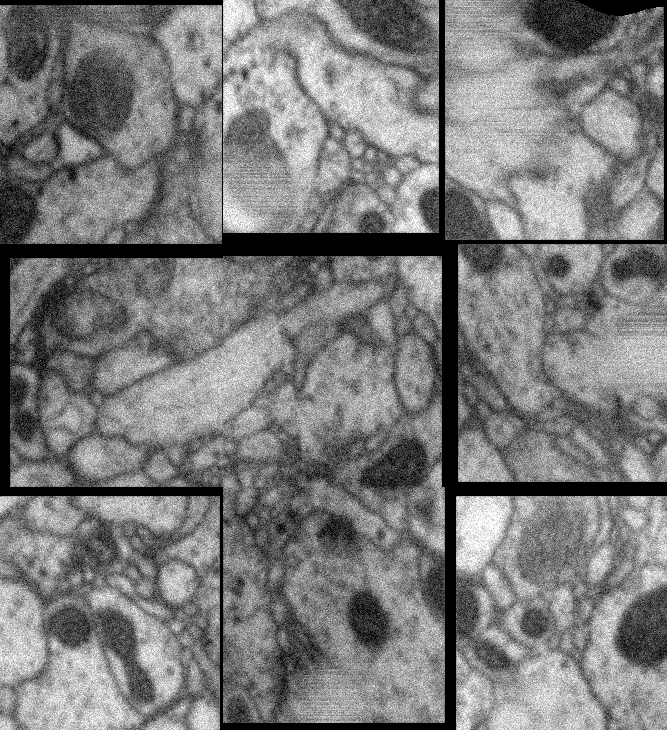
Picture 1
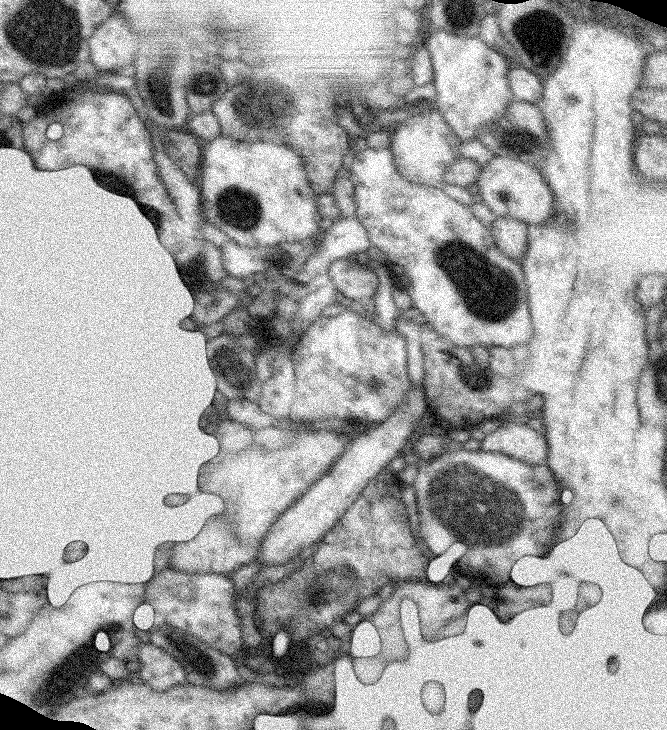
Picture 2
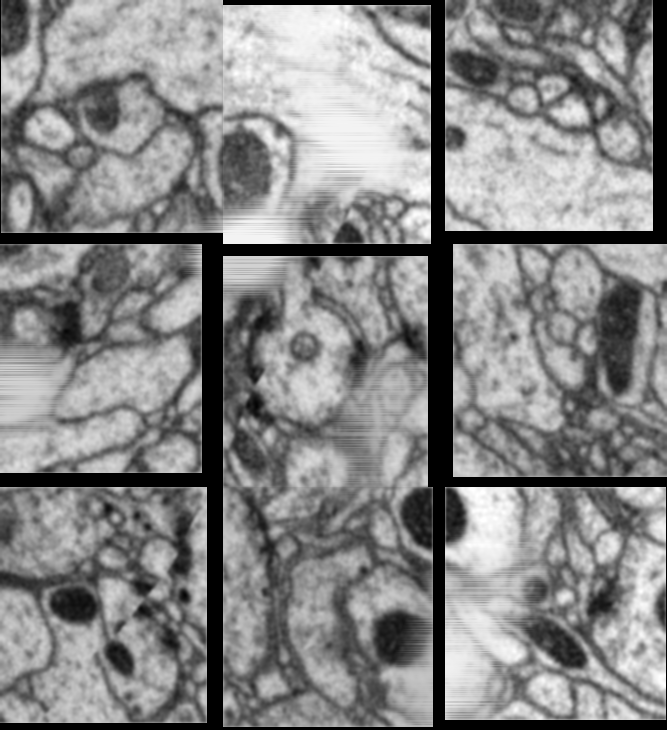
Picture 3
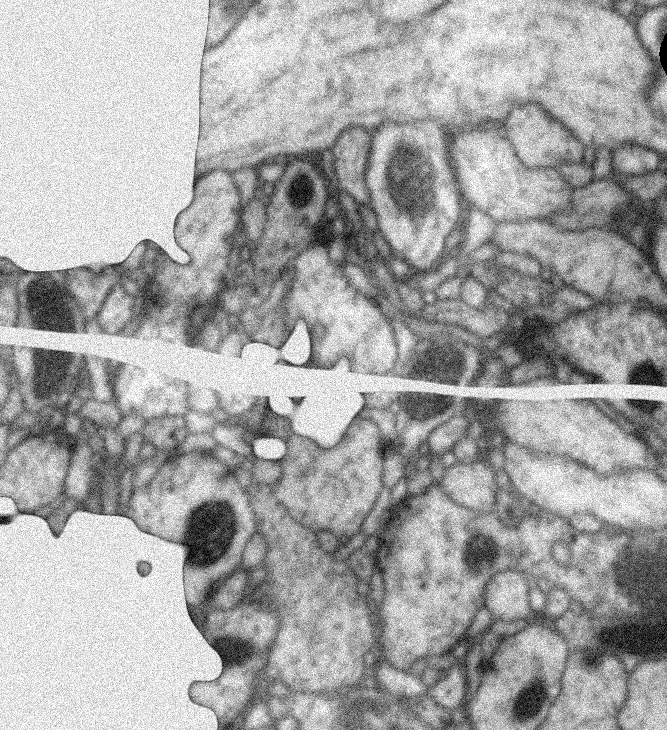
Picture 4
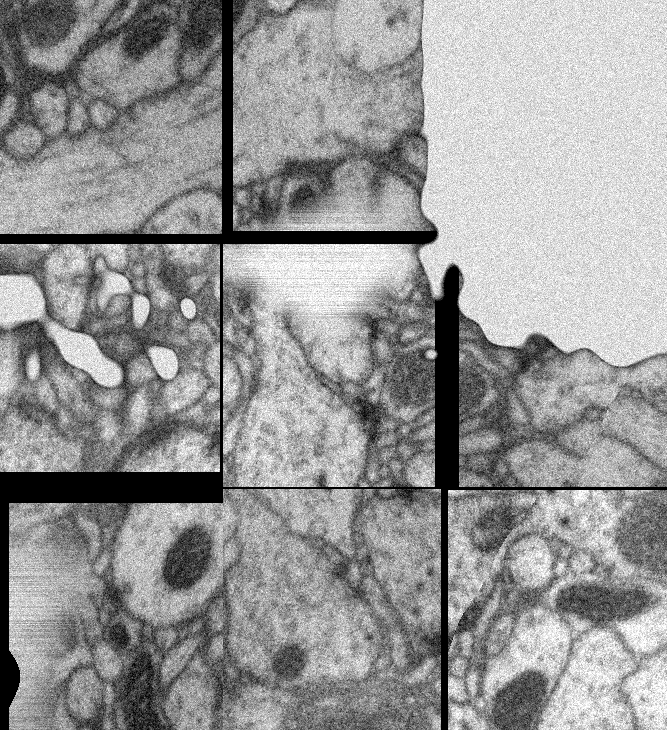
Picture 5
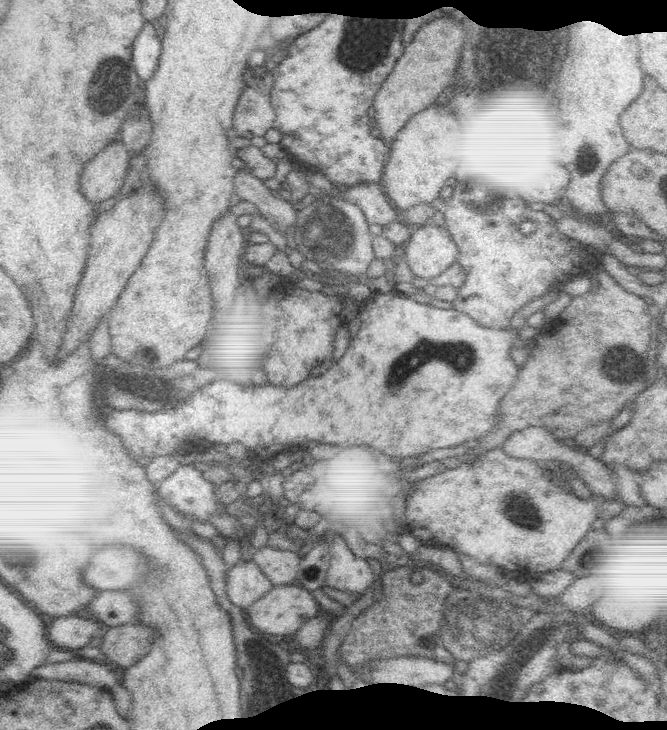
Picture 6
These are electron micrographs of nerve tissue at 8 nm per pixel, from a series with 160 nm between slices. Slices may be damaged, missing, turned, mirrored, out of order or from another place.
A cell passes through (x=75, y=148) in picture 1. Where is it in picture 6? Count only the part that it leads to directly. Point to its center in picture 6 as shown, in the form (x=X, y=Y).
(x=146, y=51)

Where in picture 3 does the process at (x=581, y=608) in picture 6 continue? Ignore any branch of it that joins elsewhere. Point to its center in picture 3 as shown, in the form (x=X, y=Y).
(x=506, y=650)

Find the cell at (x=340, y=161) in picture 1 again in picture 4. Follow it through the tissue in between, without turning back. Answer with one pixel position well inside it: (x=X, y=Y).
(x=351, y=153)

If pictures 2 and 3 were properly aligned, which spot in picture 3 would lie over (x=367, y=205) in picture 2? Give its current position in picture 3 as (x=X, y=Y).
(x=494, y=392)

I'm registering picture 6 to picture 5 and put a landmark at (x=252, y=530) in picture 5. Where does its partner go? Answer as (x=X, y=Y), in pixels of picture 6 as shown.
(x=501, y=420)

